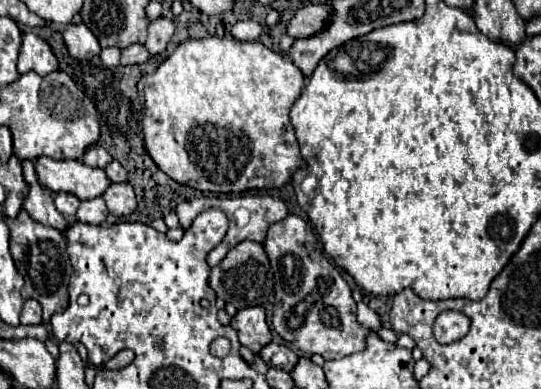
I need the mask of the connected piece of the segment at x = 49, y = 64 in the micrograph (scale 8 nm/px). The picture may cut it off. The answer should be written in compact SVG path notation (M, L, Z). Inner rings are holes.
M23 34L19 62L17 62L19 74L33 70L39 76L45 76L49 72L55 72L57 66L59 66L57 58L53 56L53 52L45 40L41 40L37 34Z

